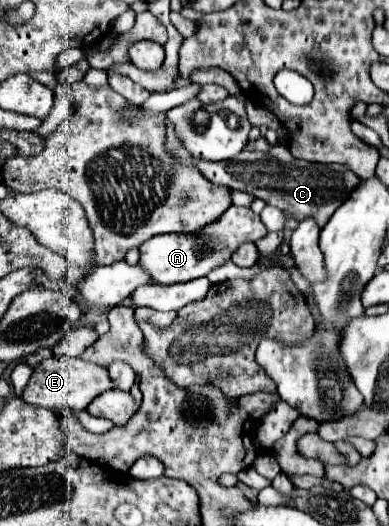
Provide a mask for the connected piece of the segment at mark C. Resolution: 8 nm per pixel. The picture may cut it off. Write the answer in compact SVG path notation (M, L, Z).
M272 145L268 153L238 153L232 161L196 161L198 171L214 185L228 185L236 191L246 191L266 205L278 207L296 221L314 219L324 227L332 213L346 201L350 191L358 185L358 177L344 165L320 165L298 161L290 155L288 147Z

